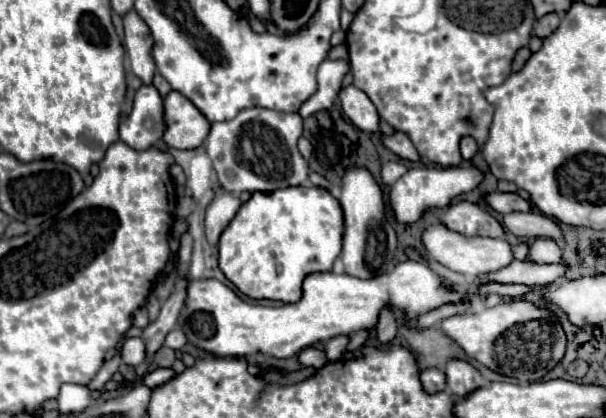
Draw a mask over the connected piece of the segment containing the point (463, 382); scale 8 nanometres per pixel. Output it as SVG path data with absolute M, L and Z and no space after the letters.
M449 361L445 375L447 375L447 387L449 387L451 395L457 399L463 399L469 393L473 393L475 389L487 385L487 381L481 377L481 373L475 371L465 361Z

